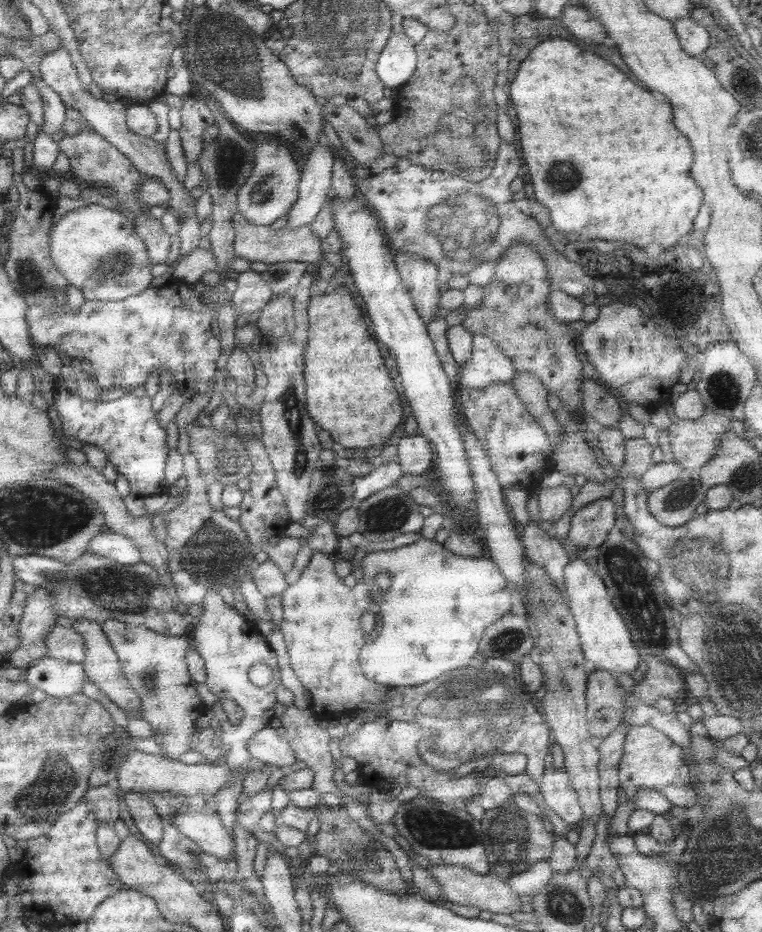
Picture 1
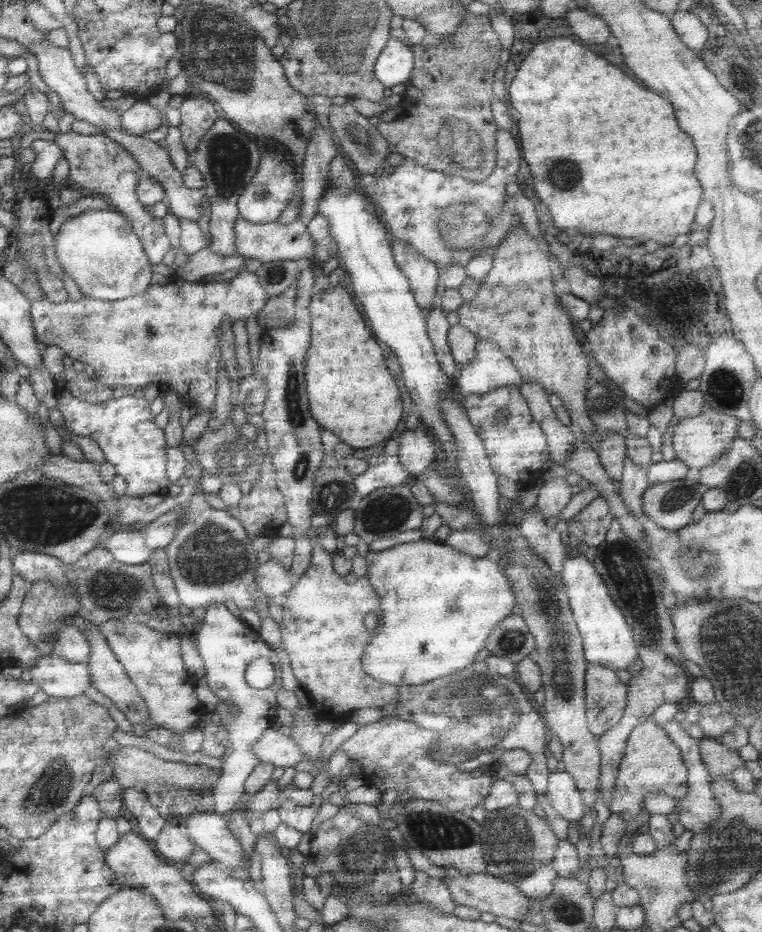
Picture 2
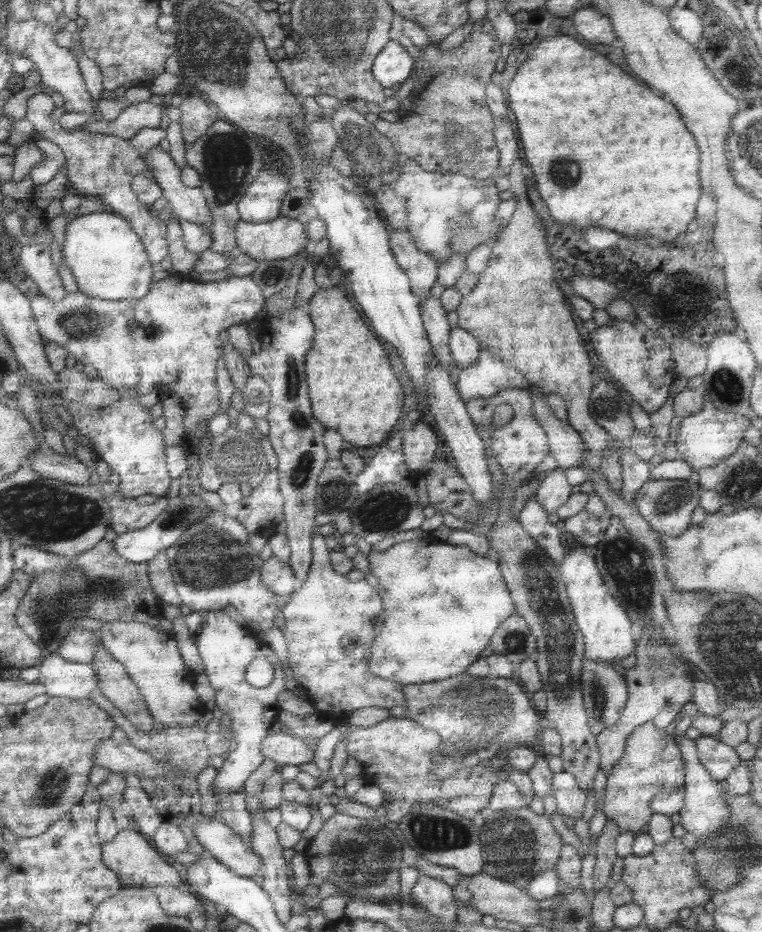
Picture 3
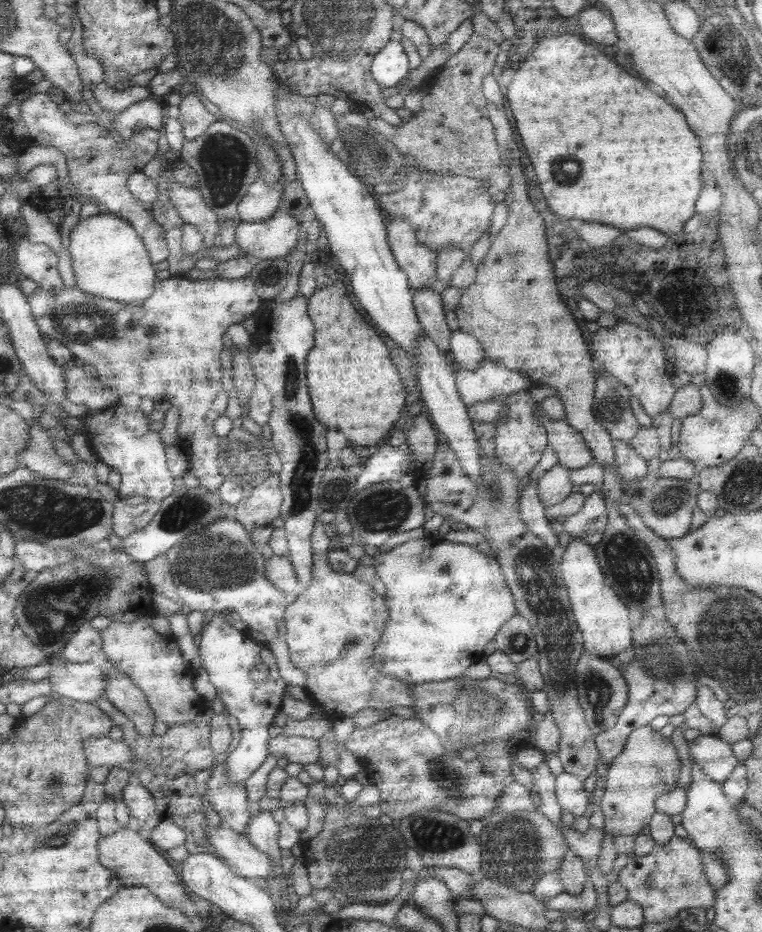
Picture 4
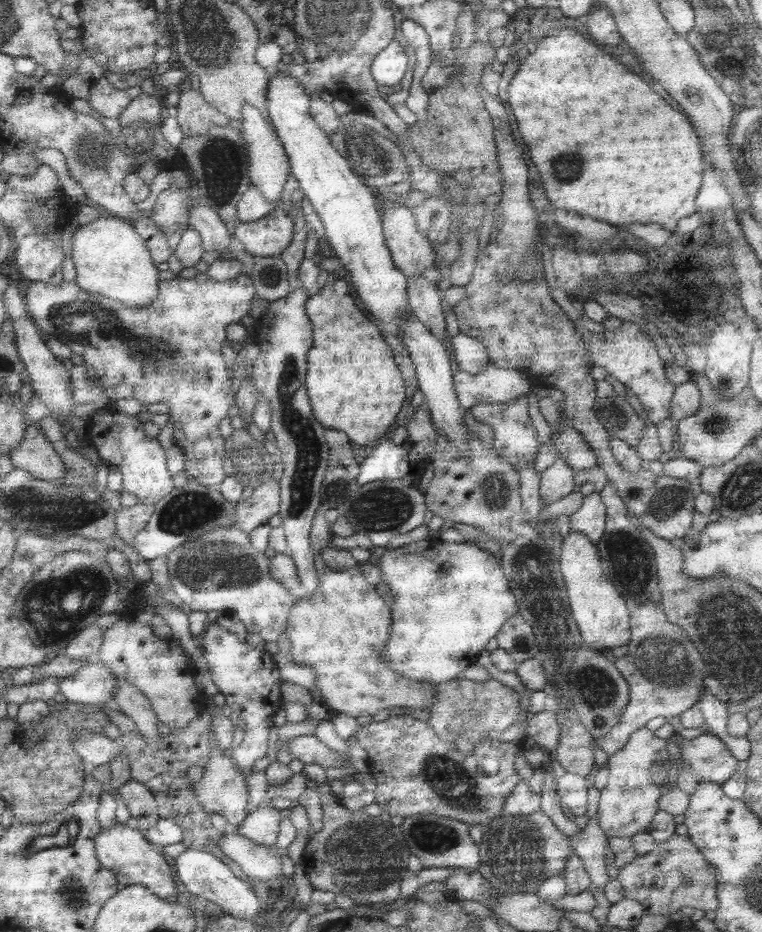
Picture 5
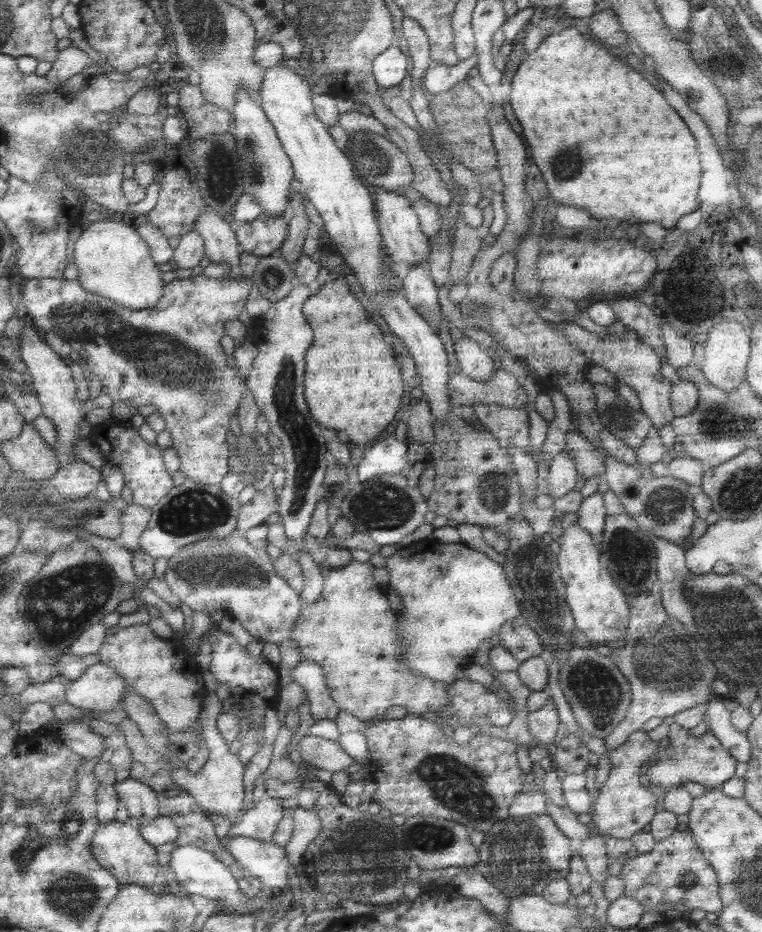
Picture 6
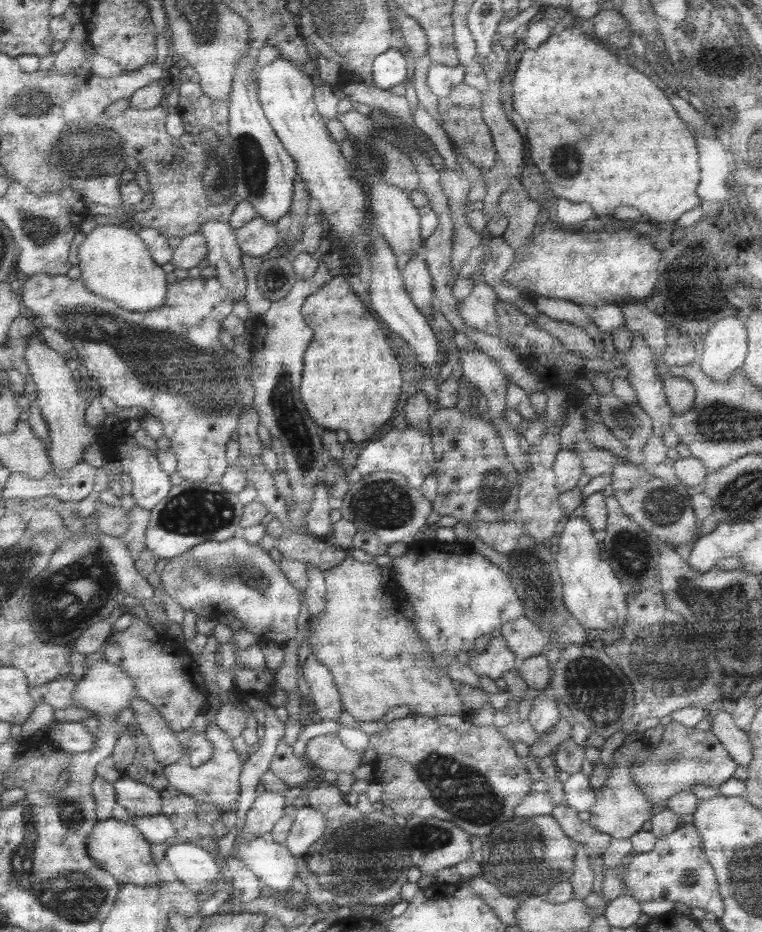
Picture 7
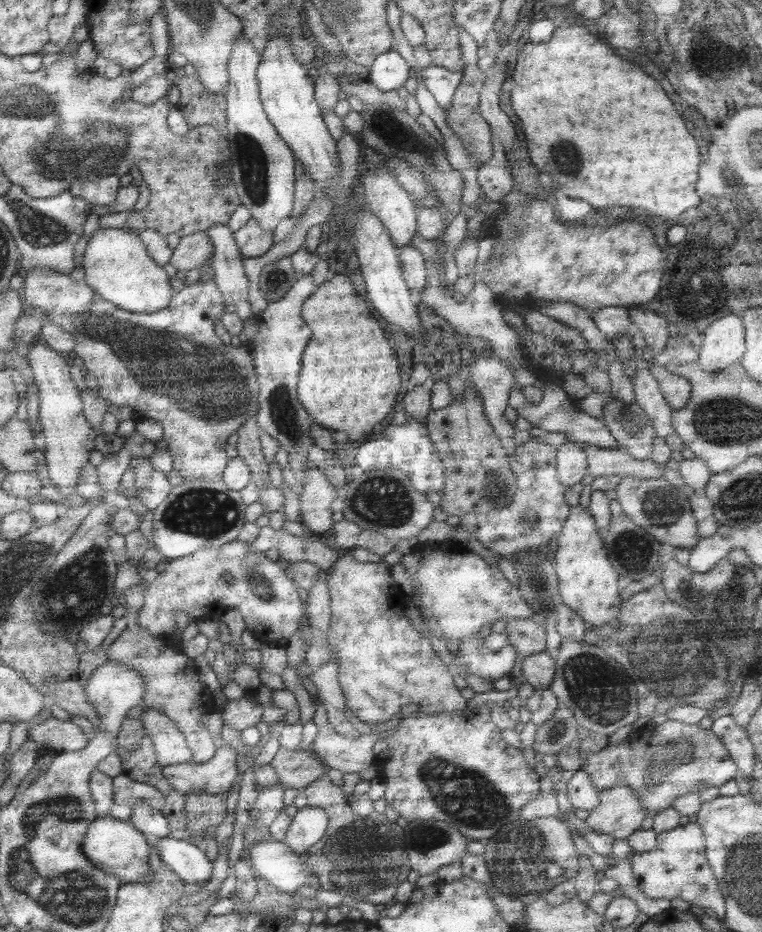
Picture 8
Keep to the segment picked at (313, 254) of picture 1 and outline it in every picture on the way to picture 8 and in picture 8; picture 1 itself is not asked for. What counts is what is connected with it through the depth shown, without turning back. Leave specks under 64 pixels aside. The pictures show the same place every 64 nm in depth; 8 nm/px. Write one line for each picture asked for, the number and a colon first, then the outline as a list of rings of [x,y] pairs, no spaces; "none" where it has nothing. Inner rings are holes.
2: [[[237,218],[237,222],[235,222],[235,252],[239,258],[249,258],[259,264],[265,264],[265,262],[313,264],[311,248],[313,248],[313,242],[307,234],[307,222],[295,220],[289,224],[283,224],[283,222],[275,220],[275,222],[267,222],[267,224],[251,224],[243,218]]]
3: [[[279,214],[269,222],[243,222],[239,220],[235,226],[235,244],[237,252],[249,256],[253,262],[269,262],[269,260],[287,260],[305,250],[305,222],[293,220],[289,216]]]
4: [[[279,208],[267,220],[241,222],[235,228],[235,242],[241,254],[249,256],[255,262],[277,260],[285,258],[293,250],[301,232],[301,222],[297,222],[293,216]]]
5: [[[273,208],[255,222],[237,224],[233,230],[233,240],[253,258],[275,258],[289,246],[291,230],[291,216],[283,214],[283,208]]]
6: [[[259,214],[249,224],[239,224],[235,228],[235,238],[243,254],[255,258],[271,258],[277,254],[285,240],[285,222],[281,216]]]
7: [[[253,218],[235,230],[235,244],[241,254],[261,258],[277,246],[277,226],[263,222],[263,218]]]
8: [[[247,220],[247,224],[243,224],[243,228],[239,228],[231,234],[231,238],[233,238],[243,260],[263,256],[273,244],[271,236],[273,234],[263,232],[255,220]]]

